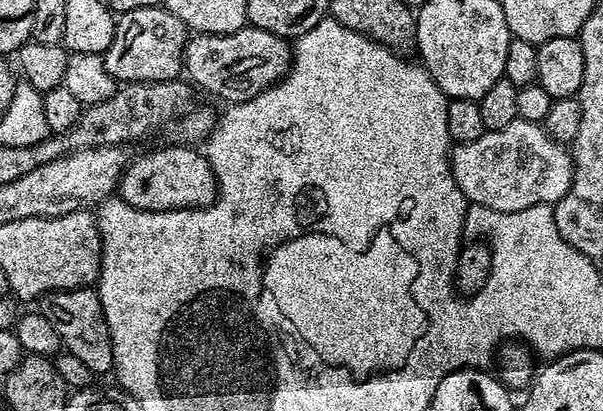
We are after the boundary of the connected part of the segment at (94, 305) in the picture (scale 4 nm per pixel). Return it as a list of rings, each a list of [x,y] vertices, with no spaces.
[[[85,286],[75,287],[72,291],[49,291],[38,300],[37,306],[38,314],[44,315],[49,325],[57,329],[59,342],[66,354],[77,357],[96,376],[112,370],[114,359],[111,335],[108,333],[98,290]]]

